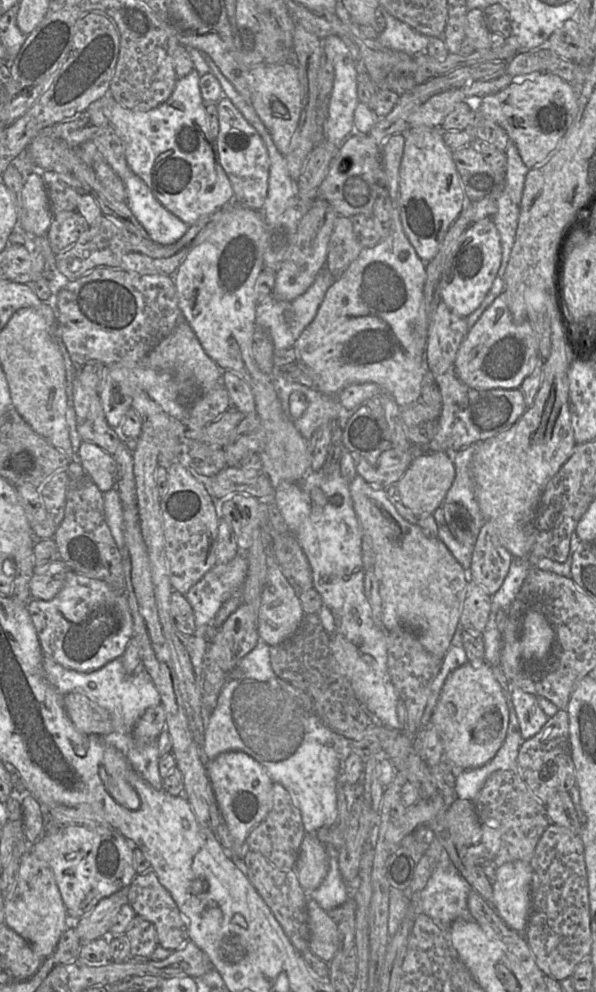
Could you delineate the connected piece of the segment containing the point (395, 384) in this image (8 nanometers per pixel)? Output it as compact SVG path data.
M404 134L391 135L381 144L381 163L391 200L389 236L370 248L363 248L352 265L328 288L313 321L303 330L293 348L297 357L313 372L314 388L334 395L346 386L371 382L391 395L399 407L419 401L426 373L426 343L429 320L424 303L426 267L405 236L400 220L399 170L405 144Z

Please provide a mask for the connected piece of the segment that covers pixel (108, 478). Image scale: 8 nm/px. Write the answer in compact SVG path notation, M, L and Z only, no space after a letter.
M83 441L79 447L77 460L94 484L103 493L114 489L116 483L116 460L95 444Z

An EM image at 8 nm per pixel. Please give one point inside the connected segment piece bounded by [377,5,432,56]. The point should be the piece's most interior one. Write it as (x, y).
(398, 36)

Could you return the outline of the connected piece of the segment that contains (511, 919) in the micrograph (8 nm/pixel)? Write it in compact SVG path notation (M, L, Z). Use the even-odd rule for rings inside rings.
M516 860L497 868L493 884L493 908L506 925L523 934L530 910L530 862Z

